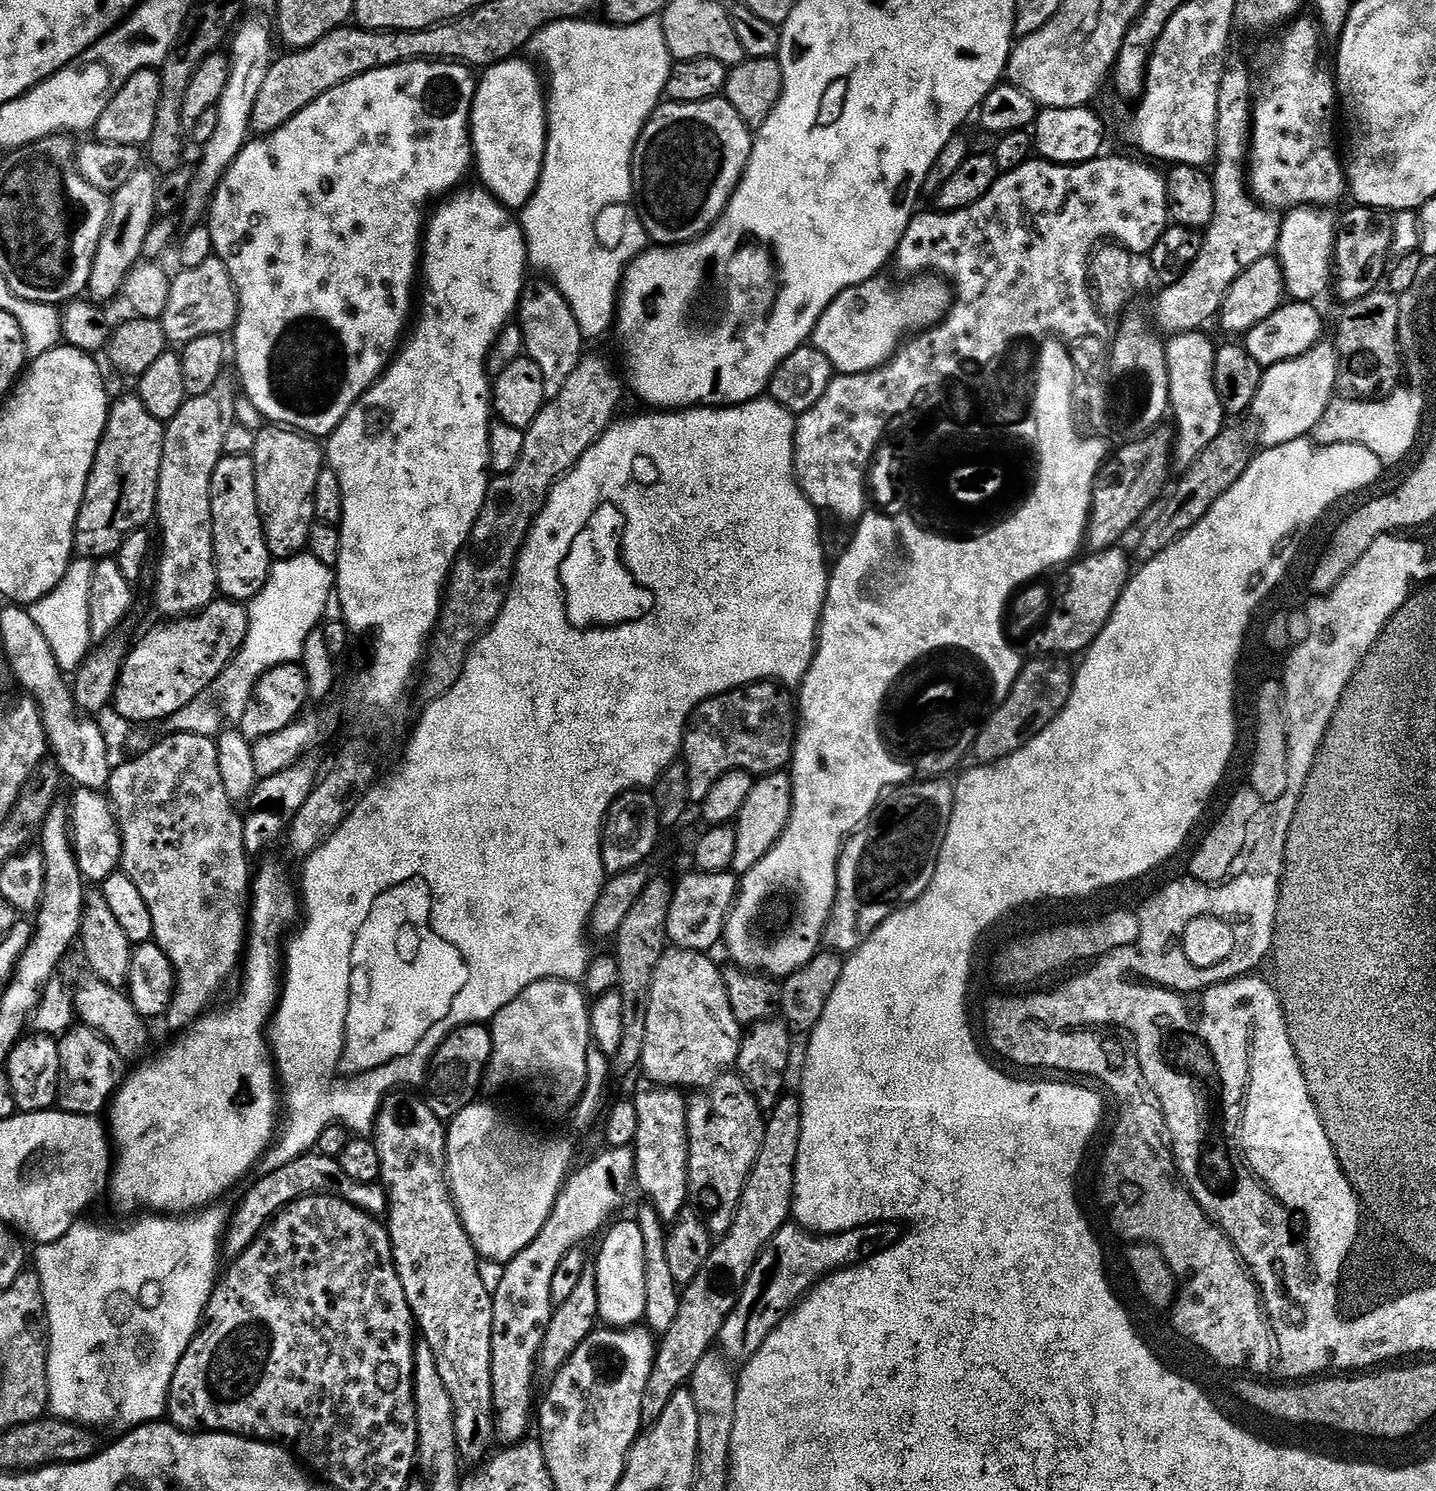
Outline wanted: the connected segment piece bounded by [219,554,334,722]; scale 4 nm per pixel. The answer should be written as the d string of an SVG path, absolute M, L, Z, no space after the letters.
M301 554L298 556L288 556L280 558L272 565L271 572L268 573L268 581L264 583L264 588L247 605L249 616L249 634L246 636L245 644L231 664L225 669L222 683L219 685L222 708L232 715L232 720L239 722L246 706L254 699L256 681L261 676L265 676L271 668L277 668L283 664L294 664L303 661L304 647L306 642L317 631L320 619L324 616L324 611L328 608L328 599L334 596L334 572L331 567L324 565L318 558L311 554Z

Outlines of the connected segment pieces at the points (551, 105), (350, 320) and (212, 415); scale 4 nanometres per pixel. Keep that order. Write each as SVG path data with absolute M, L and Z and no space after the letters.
M653 18L638 21L637 24L628 24L624 27L609 26L602 22L598 28L584 28L584 44L552 44L548 52L552 52L552 70L546 74L546 103L548 106L548 143L544 146L544 169L540 172L540 181L536 187L536 193L529 203L525 204L519 213L520 227L524 230L524 240L528 244L528 258L533 265L545 268L552 277L551 283L563 294L574 318L578 322L580 332L589 341L604 336L613 327L618 315L618 297L628 270L628 258L635 258L645 251L644 228L640 224L632 224L636 216L636 208L632 205L632 196L624 192L624 188L633 187L634 164L632 168L632 155L640 144L640 136L652 116L654 104L650 101L640 101L640 96L653 96L656 102L663 101L668 91L668 81L672 78L674 61L671 54L664 56L666 38L664 37L664 26L659 19Z
M414 59L370 69L361 76L347 80L345 84L321 91L317 100L310 101L275 132L249 139L217 186L206 216L206 227L212 235L215 257L228 269L239 299L239 318L234 329L234 364L236 360L236 368L240 371L238 384L243 395L245 392L249 402L268 419L265 421L295 430L309 438L331 437L346 414L350 414L353 406L383 377L397 351L396 343L400 335L402 340L409 327L408 315L414 312L412 287L418 284L422 237L426 231L426 217L433 207L432 200L439 201L455 193L461 187L459 184L463 182L464 175L468 171L471 173L474 168L472 103L478 80L475 75L472 77L472 73L473 69L465 63L433 62L431 59Z
M225 374L210 390L208 396L193 396L188 398L178 410L172 420L167 421L164 430L164 457L162 458L162 466L160 467L160 485L158 486L158 494L156 495L156 514L155 519L160 520L160 532L164 535L164 549L160 552L160 570L156 574L156 608L161 612L164 618L185 618L191 617L193 614L199 614L217 599L220 583L218 582L218 574L216 573L216 551L214 550L214 530L212 529L212 479L214 478L214 470L218 466L220 457L225 455L224 443L226 442L227 432L234 425L236 416L236 392L238 396L238 384L235 379L230 378L231 375Z

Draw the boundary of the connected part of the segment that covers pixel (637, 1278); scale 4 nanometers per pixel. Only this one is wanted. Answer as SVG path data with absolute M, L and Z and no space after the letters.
M613 1223L607 1229L608 1237L604 1240L604 1245L600 1248L600 1261L594 1265L596 1273L596 1286L598 1294L597 1306L599 1308L599 1319L604 1320L605 1325L611 1326L616 1330L628 1330L633 1326L639 1325L645 1319L646 1310L646 1274L644 1273L644 1244L643 1238L637 1231L637 1225Z

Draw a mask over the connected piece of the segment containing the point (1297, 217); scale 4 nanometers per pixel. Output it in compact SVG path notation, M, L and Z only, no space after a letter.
M1302 205L1291 209L1281 221L1276 257L1280 263L1285 293L1297 303L1311 303L1328 286L1333 269L1336 224L1320 214L1317 207Z

